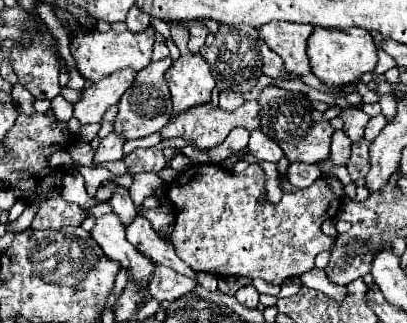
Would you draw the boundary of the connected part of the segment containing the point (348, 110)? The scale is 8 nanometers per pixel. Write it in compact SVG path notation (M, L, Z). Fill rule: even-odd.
M344 107L340 111L340 119L344 121L344 133L352 141L358 141L364 135L364 127L370 121L370 117L366 113L362 113L360 109L354 109L354 107Z

